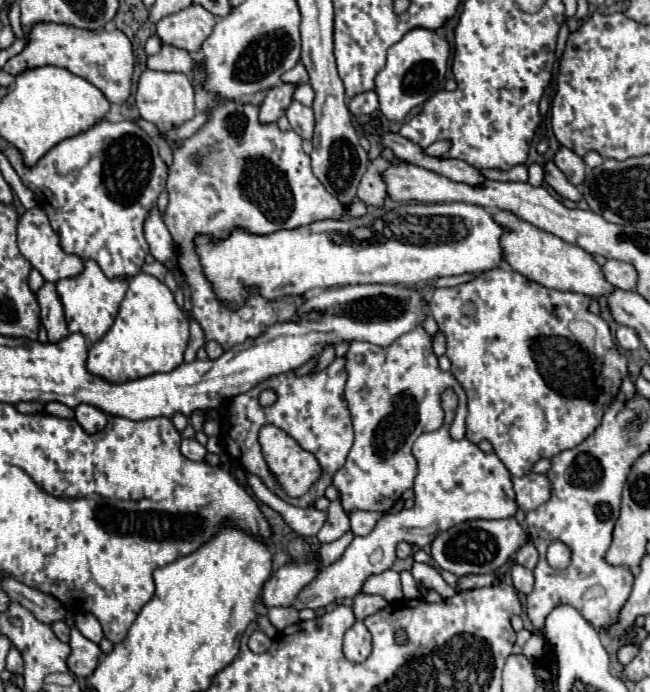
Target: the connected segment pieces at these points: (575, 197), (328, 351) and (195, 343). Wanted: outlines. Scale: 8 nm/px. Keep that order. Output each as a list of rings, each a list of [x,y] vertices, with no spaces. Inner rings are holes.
[[[548,161],[546,163],[546,167],[544,167],[544,179],[546,179],[546,183],[560,195],[560,197],[564,197],[564,199],[570,199],[570,201],[580,201],[582,199],[582,195],[580,195],[580,191],[564,177],[564,173],[552,163],[552,161]]]
[[[330,345],[325,346],[319,356],[318,364],[317,366],[315,366],[312,372],[325,369],[335,359],[334,357],[335,357],[335,348]]]
[[[190,321],[190,343],[184,353],[184,361],[192,363],[192,359],[196,359],[196,351],[204,345],[206,345],[206,341],[204,341],[204,333],[202,333],[200,325],[196,321]]]

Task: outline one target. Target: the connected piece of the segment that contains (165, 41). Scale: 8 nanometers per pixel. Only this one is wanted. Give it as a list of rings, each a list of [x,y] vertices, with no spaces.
[[[190,5],[184,11],[168,15],[156,23],[156,37],[162,45],[172,45],[194,53],[200,49],[204,39],[212,33],[216,17],[200,5]]]

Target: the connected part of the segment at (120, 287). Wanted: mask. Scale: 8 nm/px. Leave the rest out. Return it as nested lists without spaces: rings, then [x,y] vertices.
[[[94,261],[84,263],[84,271],[72,279],[60,279],[56,283],[58,297],[64,307],[64,317],[70,333],[82,333],[90,343],[102,339],[108,327],[114,323],[118,305],[128,289],[128,279],[108,279]]]

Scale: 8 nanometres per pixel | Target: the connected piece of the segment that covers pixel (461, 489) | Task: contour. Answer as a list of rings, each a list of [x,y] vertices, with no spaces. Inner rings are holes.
[[[440,429],[432,433],[422,433],[414,443],[412,453],[418,461],[418,475],[414,479],[414,501],[416,501],[414,507],[402,509],[398,513],[384,513],[370,535],[354,537],[344,555],[336,563],[324,567],[316,575],[316,579],[298,593],[292,605],[296,611],[302,609],[316,611],[320,607],[332,605],[336,599],[352,599],[354,595],[358,595],[368,575],[378,575],[392,567],[392,563],[396,561],[398,541],[424,547],[432,543],[436,533],[446,531],[448,527],[454,527],[462,521],[506,519],[516,513],[510,473],[496,457],[496,453],[482,453],[478,445],[470,443],[468,439],[454,441],[450,439],[448,431]]]

